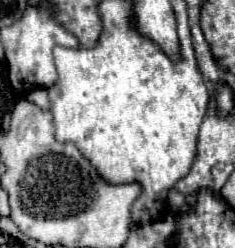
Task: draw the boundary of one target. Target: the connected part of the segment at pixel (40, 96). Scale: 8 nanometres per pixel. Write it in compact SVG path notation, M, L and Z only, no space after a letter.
M34 87L28 95L26 95L32 103L36 103L38 107L42 107L42 109L48 109L50 105L48 105L48 95L46 95L46 89L44 87Z

